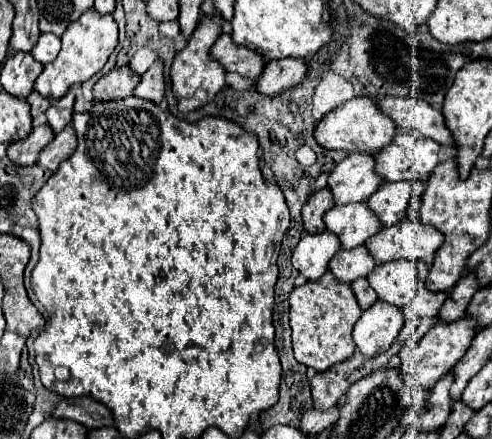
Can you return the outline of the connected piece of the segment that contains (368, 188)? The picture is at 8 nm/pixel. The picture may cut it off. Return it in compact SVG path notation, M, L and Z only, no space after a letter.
M350 153L332 169L328 179L328 187L338 205L368 201L380 185L382 181L374 173L374 157L364 153Z

